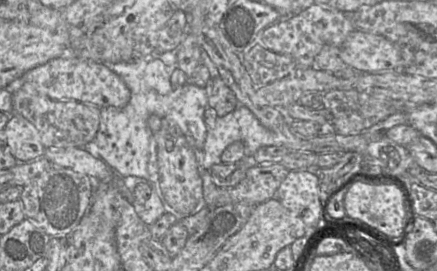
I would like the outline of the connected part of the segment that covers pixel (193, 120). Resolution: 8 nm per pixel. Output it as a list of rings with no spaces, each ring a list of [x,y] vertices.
[[[160,53],[148,59],[133,62],[106,64],[118,74],[131,92],[130,101],[124,107],[100,108],[100,124],[95,138],[84,148],[46,148],[44,157],[55,166],[70,168],[76,172],[88,175],[94,181],[113,183],[118,191],[132,203],[137,215],[147,225],[154,223],[166,211],[159,197],[165,200],[160,185],[151,187],[151,196],[144,204],[132,200],[134,194],[126,187],[122,176],[136,176],[149,180],[148,160],[152,131],[148,126],[148,117],[152,114],[160,118],[173,120],[182,130],[188,144],[197,149],[204,148],[208,127],[204,120],[204,112],[208,107],[209,87],[199,87],[187,82],[174,87],[171,84],[171,74],[176,64],[176,54]]]

